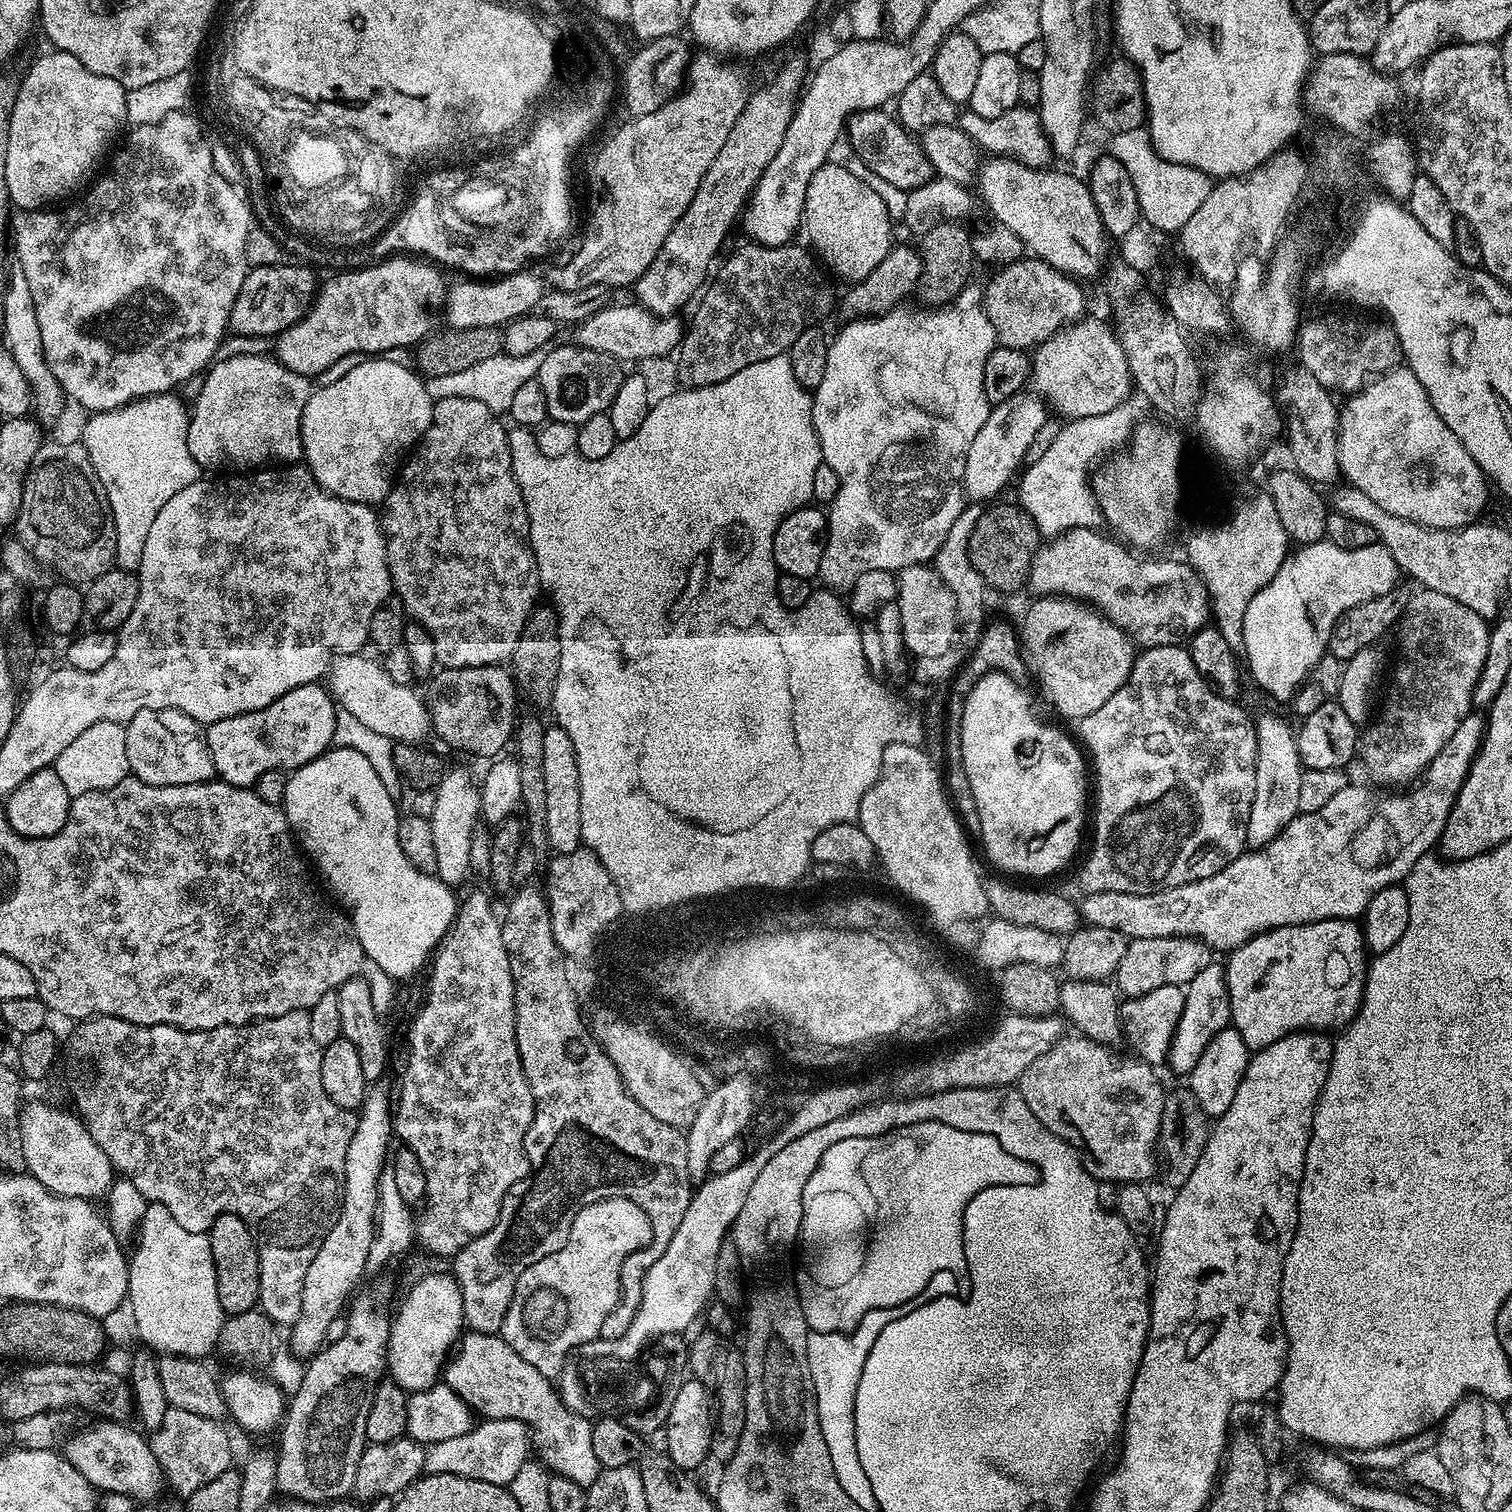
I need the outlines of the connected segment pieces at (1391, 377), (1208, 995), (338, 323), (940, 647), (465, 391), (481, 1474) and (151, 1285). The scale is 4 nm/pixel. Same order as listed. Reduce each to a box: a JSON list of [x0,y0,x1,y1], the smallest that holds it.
[[1336,366,1488,530],[1168,962,1232,1075],[275,258,446,378],[898,564,956,657],[424,350,547,414],[424,1419,529,1486],[127,1203,226,1358]]

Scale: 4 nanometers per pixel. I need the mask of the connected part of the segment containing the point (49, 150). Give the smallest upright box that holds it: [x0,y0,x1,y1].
[6,50,128,210]

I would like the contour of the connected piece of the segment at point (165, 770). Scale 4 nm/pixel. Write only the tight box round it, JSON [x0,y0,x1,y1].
[124,708,216,786]

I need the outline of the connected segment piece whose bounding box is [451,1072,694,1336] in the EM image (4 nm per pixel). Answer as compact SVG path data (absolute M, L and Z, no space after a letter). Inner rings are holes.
M532 1072L528 1084L536 1097L536 1112L524 1136L524 1148L530 1154L540 1152L540 1164L538 1160L528 1176L505 1194L495 1226L470 1241L451 1261L451 1271L460 1283L464 1302L464 1323L471 1331L487 1336L499 1333L522 1270L534 1266L534 1262L549 1252L557 1252L560 1245L568 1241L570 1226L584 1205L609 1200L611 1196L624 1196L634 1203L640 1200L638 1207L644 1204L641 1210L652 1220L655 1247L663 1250L674 1230L678 1230L678 1222L682 1222L682 1214L686 1214L686 1206L690 1206L694 1191L694 1181L687 1168L685 1133L679 1127L658 1121L639 1106L636 1116L640 1116L640 1120L636 1120L636 1124L640 1124L640 1128L636 1128L636 1132L668 1132L668 1136L616 1136L620 1128L616 1128L616 1124L608 1124L608 1116L604 1116L604 1124L596 1124L592 1116L584 1120L584 1116L576 1116L576 1112L560 1112L560 1108L568 1108L568 1104L556 1104L556 1100L550 1099L548 1076L544 1076L544 1072ZM588 1132L612 1132L612 1136L588 1136ZM572 1168L580 1172L580 1184L576 1184L576 1188L568 1184L568 1180L572 1180Z

